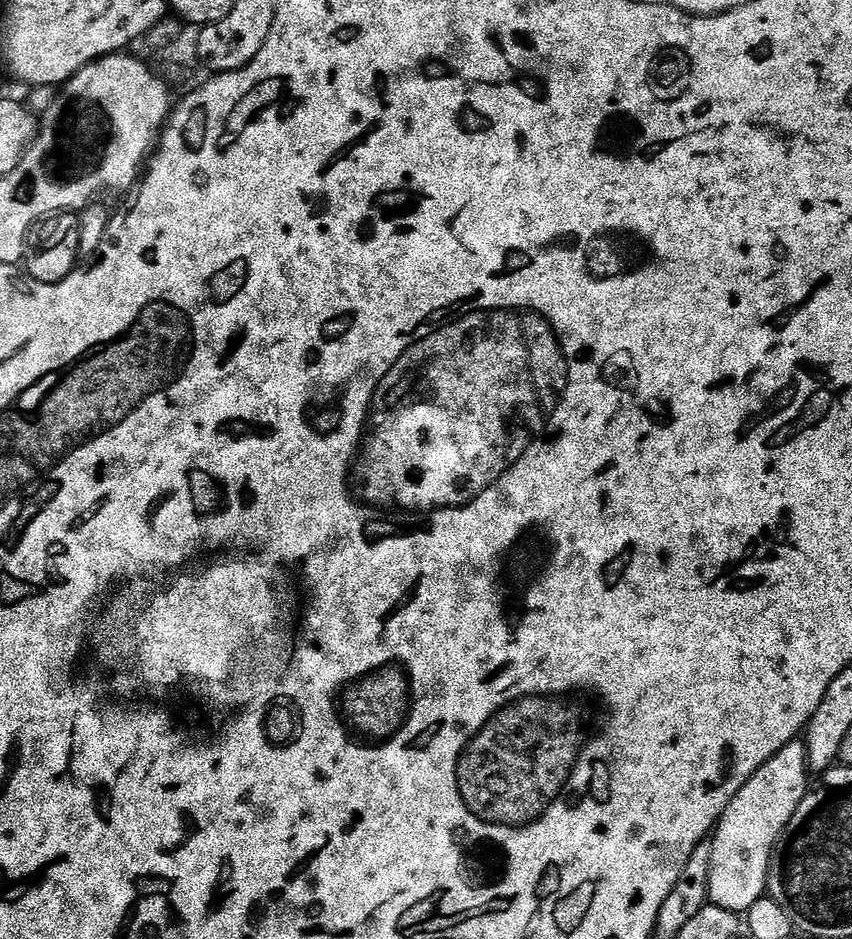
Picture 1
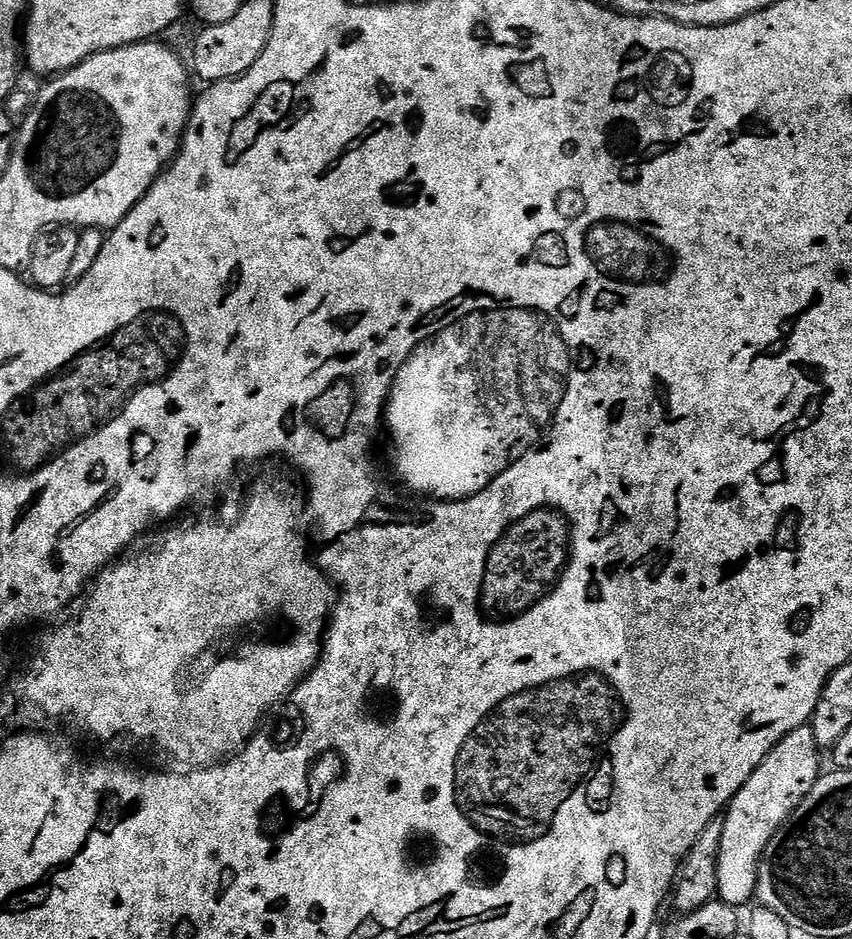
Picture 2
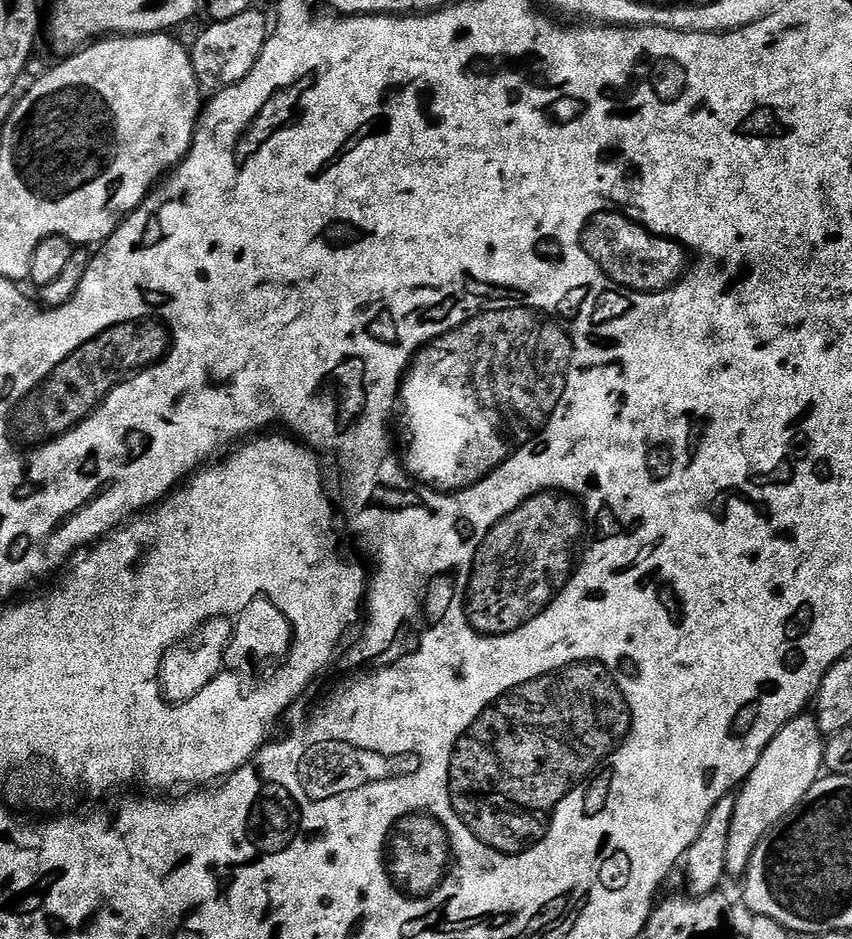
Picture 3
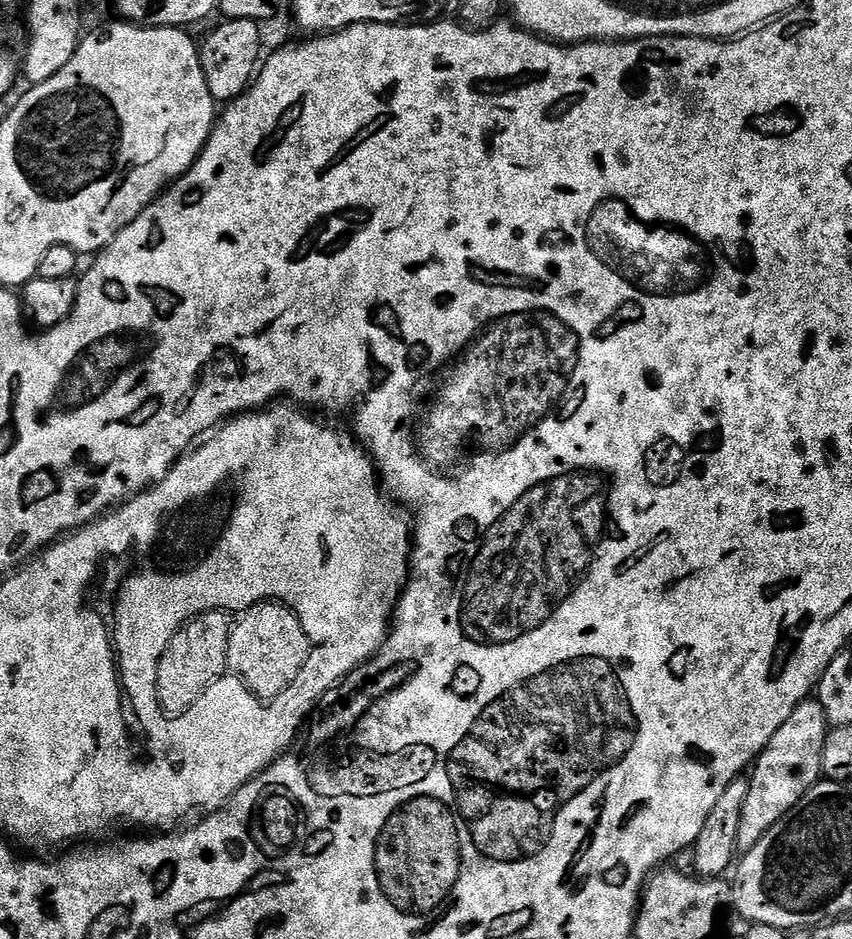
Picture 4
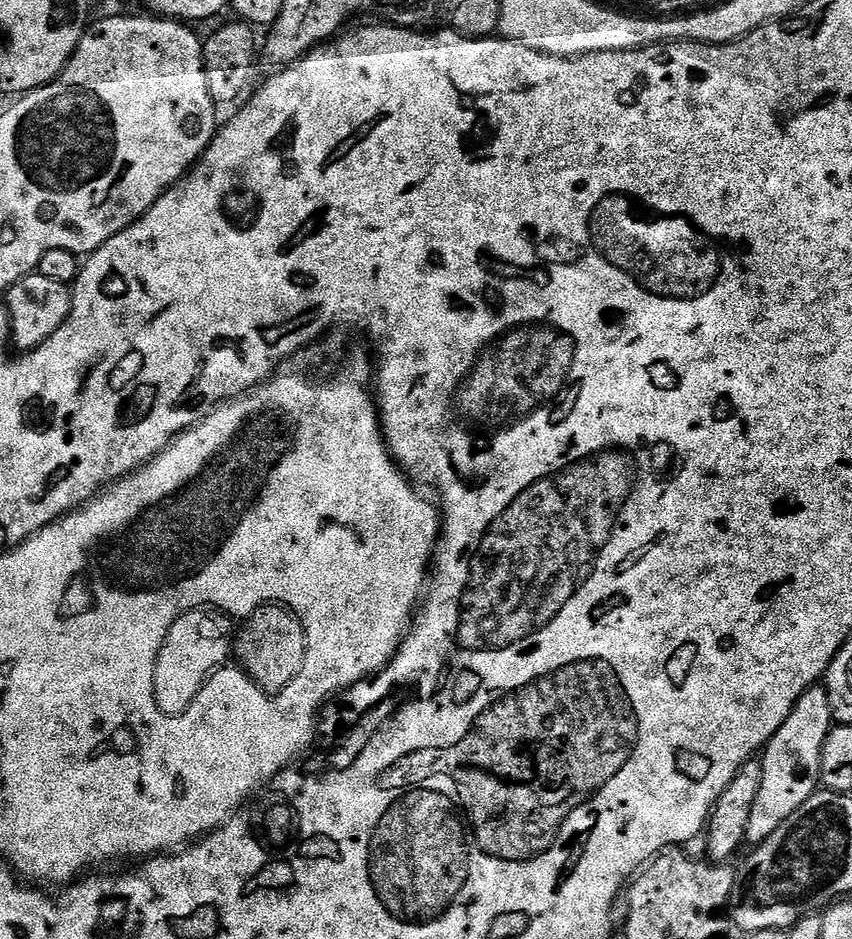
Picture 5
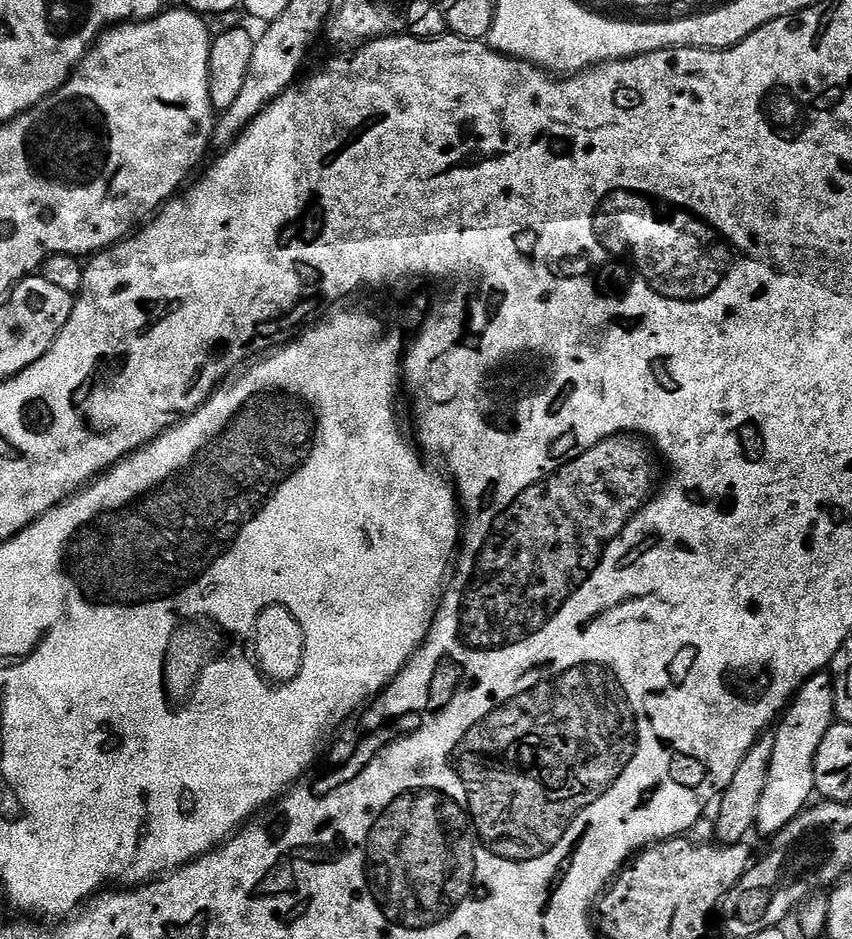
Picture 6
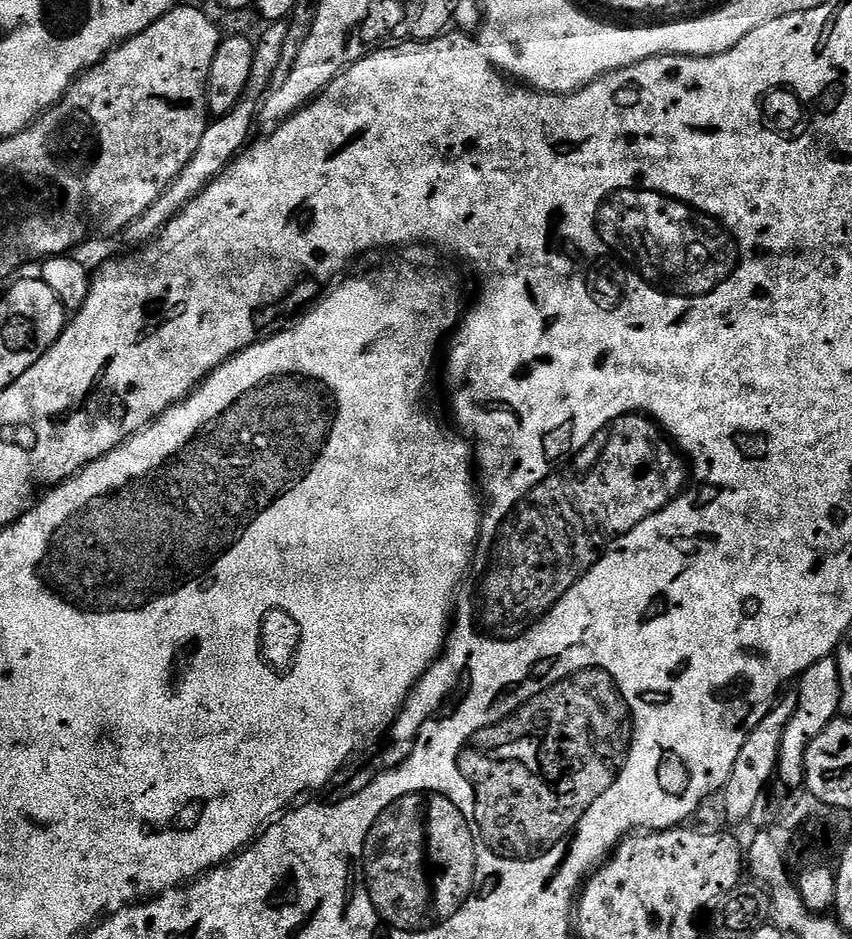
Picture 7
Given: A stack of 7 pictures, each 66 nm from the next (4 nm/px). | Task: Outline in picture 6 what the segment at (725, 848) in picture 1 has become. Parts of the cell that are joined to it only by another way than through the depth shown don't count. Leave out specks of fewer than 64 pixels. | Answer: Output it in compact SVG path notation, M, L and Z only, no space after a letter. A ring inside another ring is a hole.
M827 671L811 676L796 690L782 719L775 725L774 758L770 758L770 774L766 774L766 790L762 790L762 802L758 802L756 815L755 831L765 838L777 836L813 799L816 751L822 746L822 738L826 738L826 730L830 730L836 720L832 682L833 677Z

